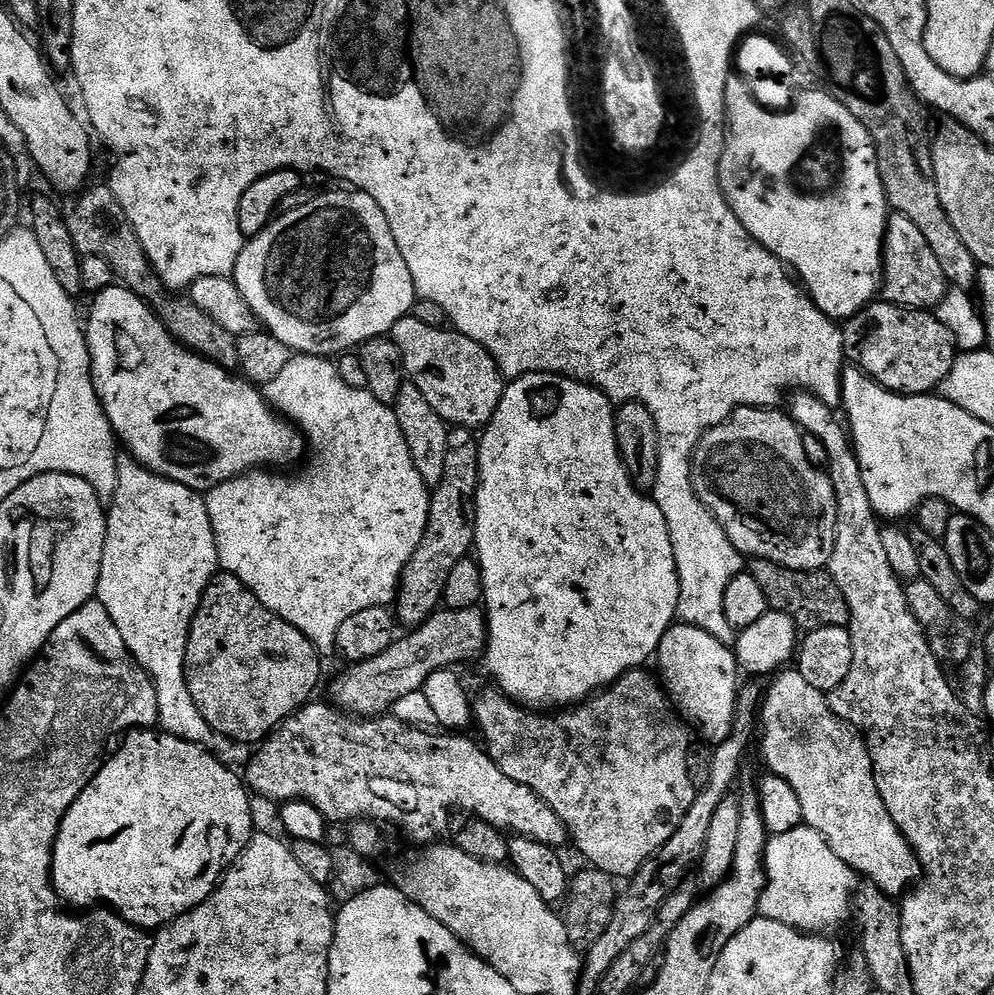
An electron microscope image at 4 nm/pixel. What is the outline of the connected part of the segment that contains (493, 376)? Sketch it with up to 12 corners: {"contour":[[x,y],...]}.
{"contour":[[411,314],[394,325],[403,375],[445,422],[473,430],[506,378],[485,348]]}

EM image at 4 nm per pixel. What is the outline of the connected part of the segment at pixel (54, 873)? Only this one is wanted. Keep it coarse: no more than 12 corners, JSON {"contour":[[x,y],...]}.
{"contour":[[133,730],[70,805],[50,888],[159,930],[251,842],[201,745]]}

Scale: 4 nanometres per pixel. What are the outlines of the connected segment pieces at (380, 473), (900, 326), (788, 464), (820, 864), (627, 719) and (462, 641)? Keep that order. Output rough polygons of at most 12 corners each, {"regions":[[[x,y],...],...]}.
{"regions":[[[293,355],[316,464],[204,501],[220,568],[321,653],[395,601],[430,489],[395,407]],[[873,302],[845,357],[886,390],[935,393],[958,355],[931,311]],[[737,408],[692,485],[745,557],[827,569],[838,506],[791,416]],[[801,826],[771,837],[759,915],[799,932],[847,921],[854,873]],[[661,681],[471,701],[489,758],[631,878],[698,791]],[[483,607],[444,608],[332,684],[361,718],[485,655]]]}

